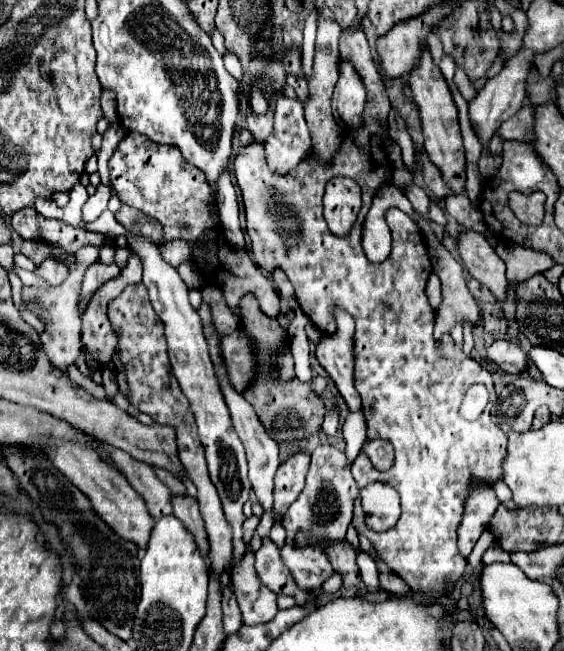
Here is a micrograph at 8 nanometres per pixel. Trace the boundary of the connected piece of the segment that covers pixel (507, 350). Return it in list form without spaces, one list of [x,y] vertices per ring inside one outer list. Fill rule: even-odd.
[[[494,341],[490,347],[486,347],[486,357],[494,361],[502,371],[508,371],[508,373],[522,371],[528,361],[522,349],[508,341]]]

